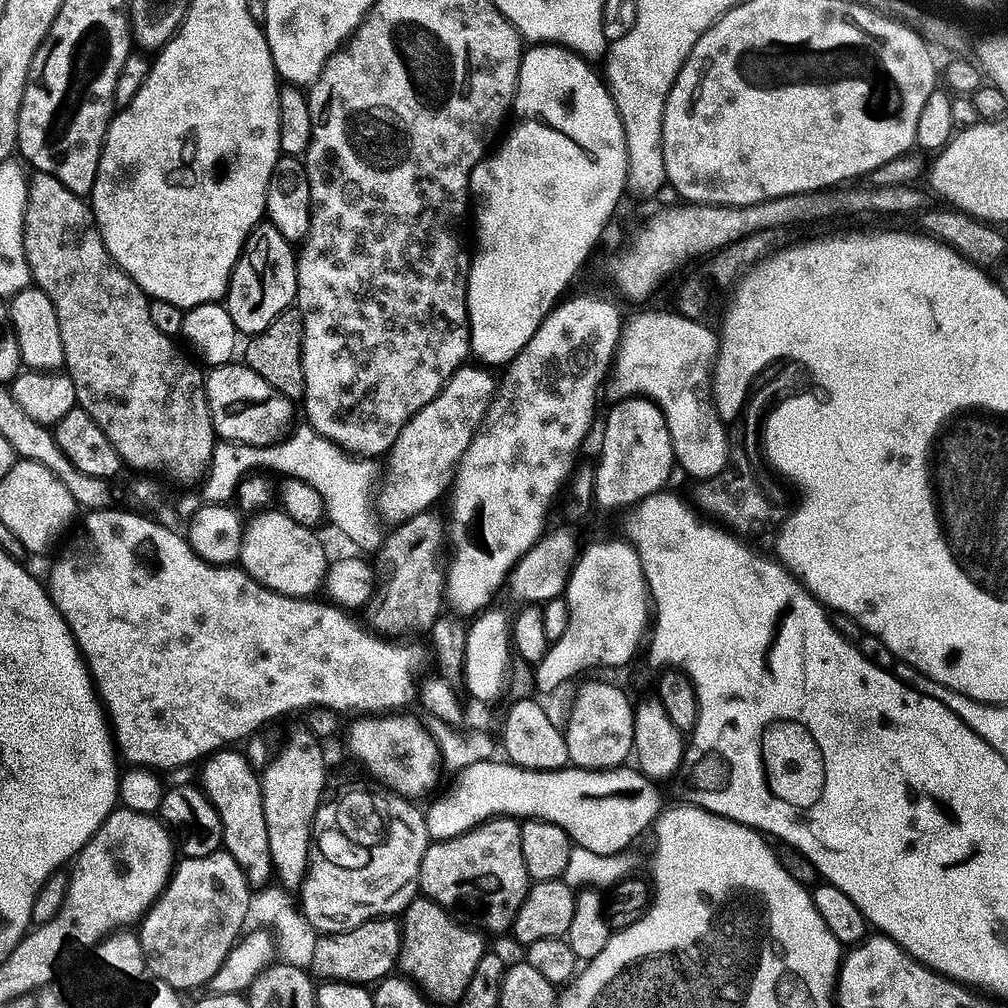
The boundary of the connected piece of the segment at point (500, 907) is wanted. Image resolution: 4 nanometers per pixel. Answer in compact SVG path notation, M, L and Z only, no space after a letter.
M492 819L460 837L429 843L426 854L422 858L419 891L427 899L438 902L438 906L449 910L461 908L464 912L476 912L479 908L485 908L485 926L483 925L483 927L489 933L491 933L490 931L511 933L512 923L516 920L522 902L526 902L530 887L526 858L522 858L521 827L522 824L519 819Z

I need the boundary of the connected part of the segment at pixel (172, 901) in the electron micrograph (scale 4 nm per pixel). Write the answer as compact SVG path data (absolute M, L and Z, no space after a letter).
M227 850L210 854L210 858L181 859L172 873L168 889L146 913L138 928L140 931L138 948L146 954L148 972L181 994L192 992L195 988L207 989L211 980L222 970L232 949L245 935L244 923L253 893L254 889L248 883L242 866L234 862L234 858Z

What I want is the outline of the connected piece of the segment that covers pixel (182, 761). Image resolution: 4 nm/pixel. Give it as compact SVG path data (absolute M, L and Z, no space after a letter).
M109 506L100 509L99 512L88 512L85 517L84 525L81 526L80 533L73 538L72 545L57 558L56 565L52 568L52 577L50 577L49 580L46 580L46 587L54 602L54 606L62 614L62 618L66 618L66 622L70 626L70 630L76 639L76 645L79 646L80 653L84 655L84 661L88 663L88 673L92 675L92 683L96 686L96 694L99 696L100 702L103 704L104 711L108 717L108 722L116 741L119 759L123 761L125 765L131 766L132 768L146 768L157 774L165 774L164 772L172 772L175 768L184 768L187 764L194 763L195 760L197 760L197 762L203 761L205 758L211 756L212 753L227 749L229 746L239 745L236 744L239 740L244 740L247 736L254 735L263 724L268 724L271 720L278 719L279 716L288 716L291 712L304 714L309 708L328 707L330 711L339 714L345 714L345 712L356 712L352 714L396 714L401 710L407 709L404 707L406 707L411 700L413 703L413 701L417 699L418 681L421 679L420 671L427 666L428 662L430 664L430 652L428 648L426 650L420 644L404 644L408 642L397 642L395 639L385 638L383 635L377 634L371 627L365 626L365 628L363 628L363 626L352 617L355 615L353 615L351 611L338 608L331 602L315 604L317 601L312 598L295 600L293 596L283 596L277 592L272 592L266 586L259 584L250 573L244 571L244 569L239 566L226 568L227 566L221 566L219 564L209 564L195 552L194 548L183 535L180 537L174 529L167 528L164 524L155 524L154 521L147 520L146 517L139 516L136 512L119 512L115 506Z

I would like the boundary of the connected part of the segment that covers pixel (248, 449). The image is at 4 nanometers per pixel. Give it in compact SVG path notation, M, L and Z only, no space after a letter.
M307 426L299 428L297 427L283 442L270 447L252 447L249 444L219 441L215 448L211 470L200 490L203 499L196 494L184 497L176 506L179 516L188 522L199 512L204 503L207 505L229 505L235 499L242 480L252 471L259 469L256 467L266 464L268 467L273 468L274 471L281 472L281 477L301 480L310 486L314 486L314 490L318 490L318 494L322 494L327 523L329 525L332 523L350 543L365 548L369 554L375 553L380 545L384 543L385 538L385 533L380 532L381 521L374 511L374 493L378 488L378 474L376 478L375 468L377 465L371 460L361 460L351 456L348 452L344 452L334 442L322 438L322 434L318 434L318 430Z

